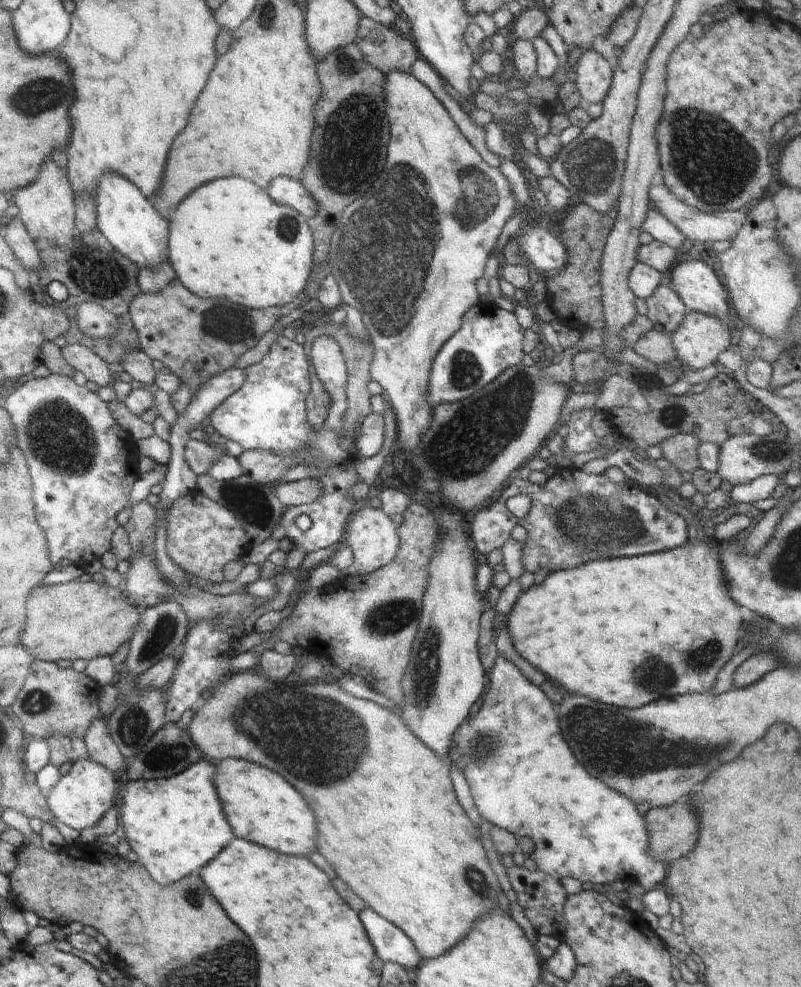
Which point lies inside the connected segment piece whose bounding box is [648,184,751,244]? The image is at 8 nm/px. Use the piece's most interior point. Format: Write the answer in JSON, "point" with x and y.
{"point":[694,224]}

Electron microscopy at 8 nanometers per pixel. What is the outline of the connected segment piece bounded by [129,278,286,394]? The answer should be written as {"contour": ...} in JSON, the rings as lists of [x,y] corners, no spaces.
{"contour":[[[176,278],[161,291],[141,292],[129,311],[140,337],[141,349],[152,360],[162,362],[170,372],[182,378],[194,394],[200,384],[234,367],[236,360],[258,344],[286,309],[276,306],[258,310],[226,299],[202,299]]]}

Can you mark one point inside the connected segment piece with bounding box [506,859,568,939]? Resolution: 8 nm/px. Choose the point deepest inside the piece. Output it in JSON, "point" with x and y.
{"point":[541,897]}

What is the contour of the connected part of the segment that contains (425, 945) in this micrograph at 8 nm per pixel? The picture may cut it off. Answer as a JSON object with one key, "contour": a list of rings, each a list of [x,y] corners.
{"contour":[[[258,667],[240,671],[240,674],[236,670],[236,674],[231,674],[232,676],[224,676],[224,680],[220,680],[220,685],[212,691],[212,695],[204,699],[203,704],[185,719],[184,723],[194,744],[201,750],[205,759],[215,762],[224,758],[249,760],[286,776],[286,780],[312,806],[310,810],[314,812],[314,820],[316,820],[316,828],[318,828],[318,852],[326,858],[326,862],[330,866],[336,868],[336,874],[356,892],[358,898],[362,898],[366,902],[368,908],[372,908],[374,912],[378,912],[380,916],[390,920],[392,924],[396,924],[412,940],[412,944],[422,954],[423,962],[430,958],[438,958],[444,952],[448,952],[450,948],[454,948],[470,932],[472,924],[480,916],[490,914],[499,908],[498,898],[503,891],[500,888],[498,876],[494,874],[494,870],[488,862],[486,849],[482,848],[482,844],[480,844],[478,828],[470,822],[470,818],[466,816],[466,812],[462,810],[462,806],[456,798],[450,779],[450,768],[453,762],[448,755],[434,756],[434,752],[404,726],[404,722],[400,720],[398,714],[374,704],[371,700],[360,700],[360,698],[350,696],[350,693],[339,686],[337,680],[328,682],[310,679],[298,682],[293,681],[292,678],[287,678],[288,682],[286,680],[269,680]]]}

